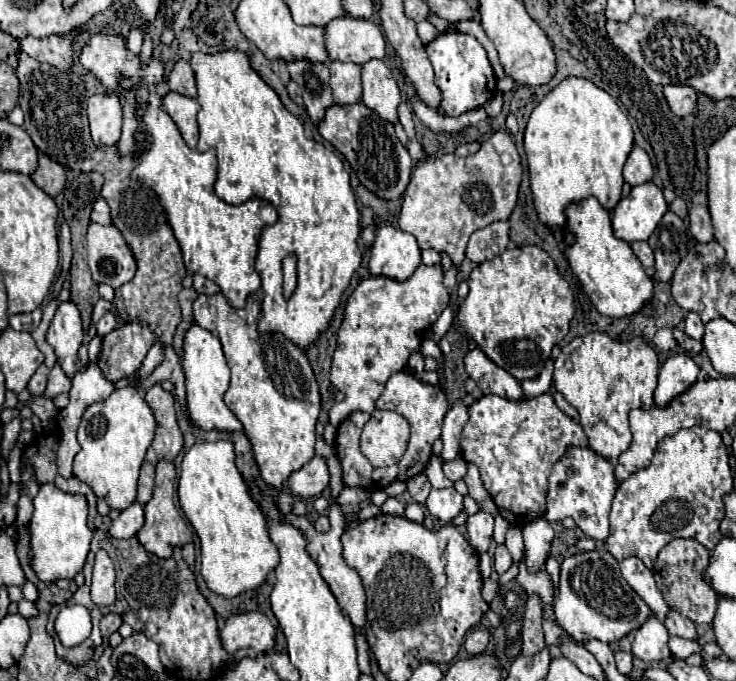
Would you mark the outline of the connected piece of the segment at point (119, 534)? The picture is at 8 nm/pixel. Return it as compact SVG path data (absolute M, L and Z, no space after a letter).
M135 501L131 507L119 513L119 517L109 527L109 533L115 539L131 539L137 535L141 527L143 527L143 505Z

